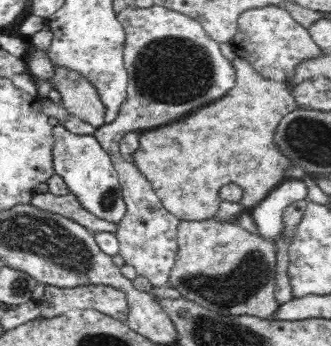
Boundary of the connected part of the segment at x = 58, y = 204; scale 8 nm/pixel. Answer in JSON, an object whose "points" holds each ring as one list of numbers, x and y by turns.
{"points":[[42,189,32,197,31,203,40,209,53,211,54,213,73,219,75,223,82,224,93,233,110,232,115,236,117,235,119,222,100,219,86,211,86,209,80,206,78,198,72,193,58,196]]}

